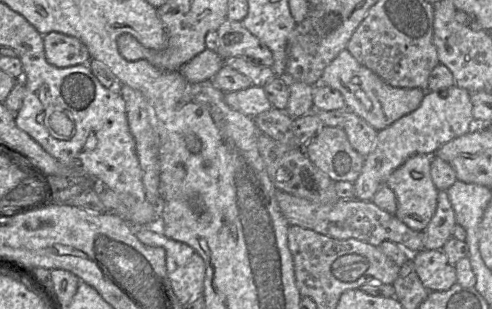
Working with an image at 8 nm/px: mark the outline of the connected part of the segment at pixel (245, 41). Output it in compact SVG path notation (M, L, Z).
M226 19L217 30L216 53L224 60L244 57L272 67L273 55L269 48L251 34L242 22Z

